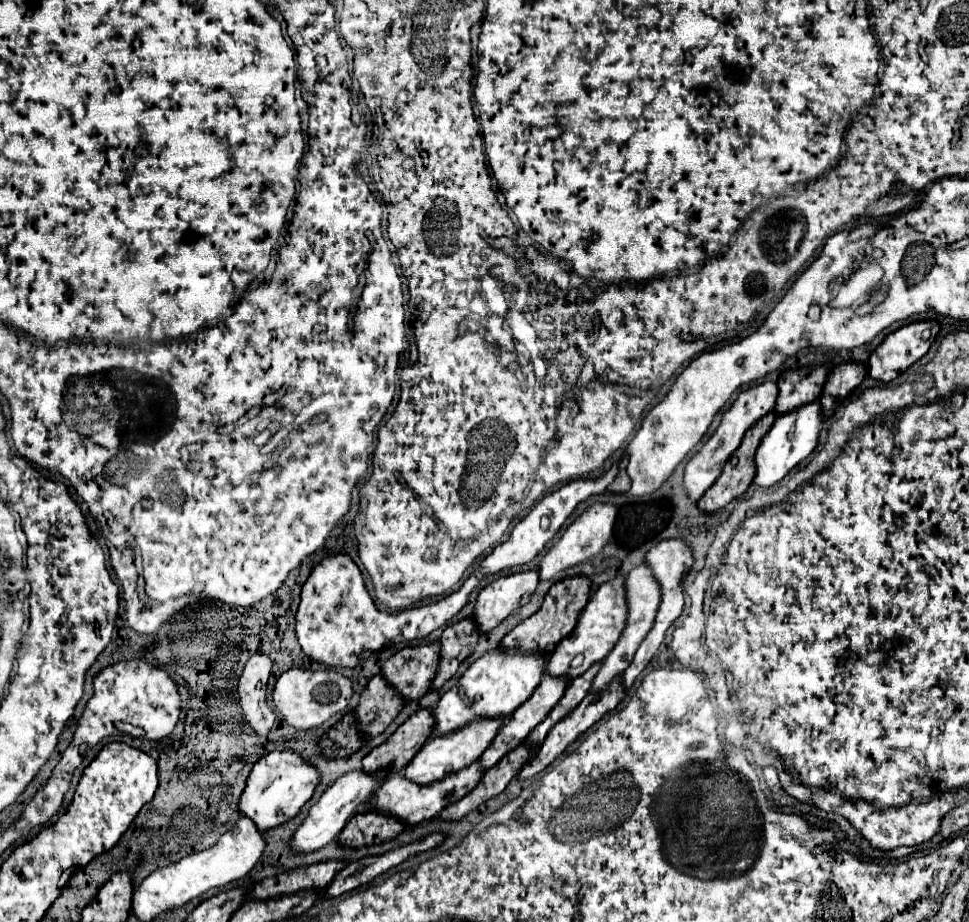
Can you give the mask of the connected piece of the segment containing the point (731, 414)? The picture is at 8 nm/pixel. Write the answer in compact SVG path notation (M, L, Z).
M764 382L764 384L758 384L750 390L746 390L746 392L740 392L740 396L734 400L734 404L724 412L718 430L708 438L708 442L702 446L702 450L686 464L684 488L686 488L686 494L692 502L698 502L702 498L702 494L714 484L714 480L722 474L726 460L740 446L744 432L754 422L758 422L762 416L766 416L774 408L774 402L776 402L776 382Z

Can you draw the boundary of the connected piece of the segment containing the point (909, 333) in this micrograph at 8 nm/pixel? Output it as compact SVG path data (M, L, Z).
M912 322L890 332L870 354L868 376L880 382L894 380L928 352L938 330L938 322Z

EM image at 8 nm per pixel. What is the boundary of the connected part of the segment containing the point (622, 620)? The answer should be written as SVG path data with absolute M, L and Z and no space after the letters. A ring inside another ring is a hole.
M614 578L596 588L596 592L590 596L586 608L582 610L576 628L556 646L556 650L550 654L544 674L552 678L576 678L584 674L592 664L602 662L606 654L614 648L614 642L620 638L624 626L626 626L626 598L624 598L624 578Z

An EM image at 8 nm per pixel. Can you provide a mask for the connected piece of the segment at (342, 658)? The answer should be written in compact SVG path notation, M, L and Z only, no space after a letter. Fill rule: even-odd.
M338 554L320 562L306 584L302 586L300 594L300 608L296 612L296 638L302 652L320 664L332 668L354 668L358 665L357 656L362 652L376 652L386 642L402 642L402 640L416 640L426 638L432 630L446 624L454 614L454 592L440 602L408 608L398 614L386 614L376 610L362 574L352 558Z

